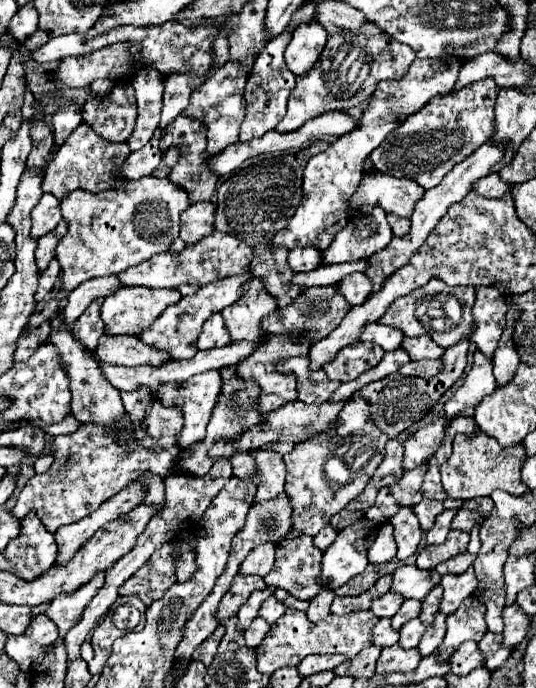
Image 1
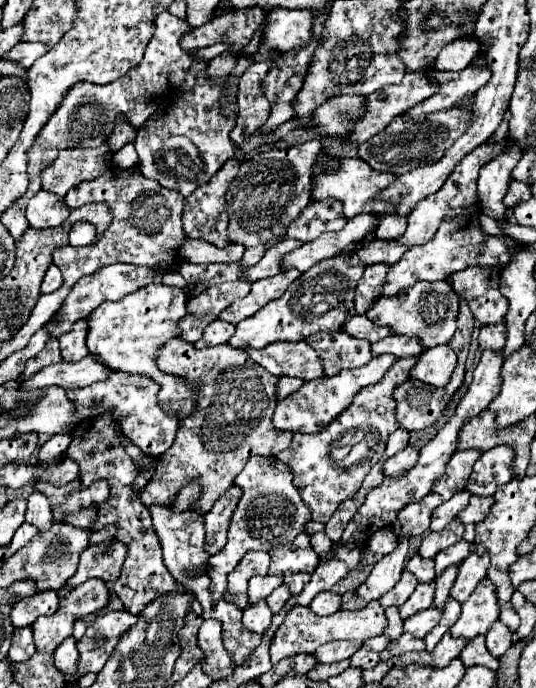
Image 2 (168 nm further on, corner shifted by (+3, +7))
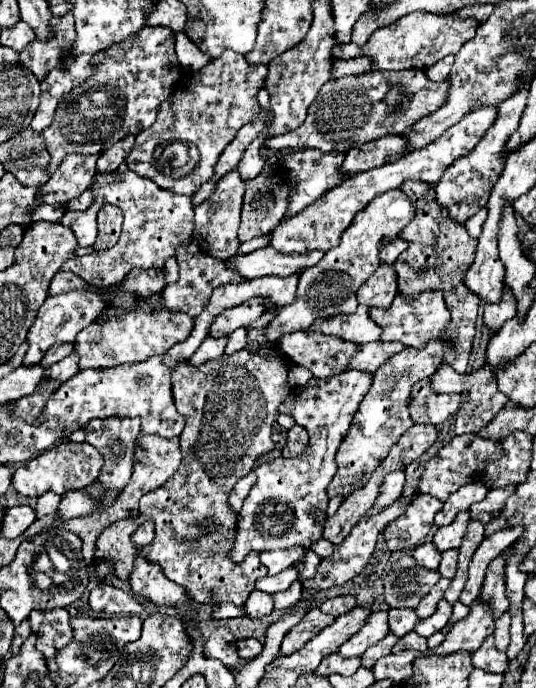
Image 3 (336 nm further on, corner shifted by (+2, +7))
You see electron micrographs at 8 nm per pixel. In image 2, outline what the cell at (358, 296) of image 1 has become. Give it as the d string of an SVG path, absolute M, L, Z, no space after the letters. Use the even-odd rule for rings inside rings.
M386 264L366 266L362 278L356 284L356 296L354 296L358 314L364 314L374 306L374 300L378 298L378 292L380 292L380 286L384 284L386 272L388 272Z

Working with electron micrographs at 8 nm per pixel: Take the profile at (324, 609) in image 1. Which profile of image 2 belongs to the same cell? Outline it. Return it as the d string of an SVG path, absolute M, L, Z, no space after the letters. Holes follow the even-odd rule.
M326 590L326 592L320 592L312 604L310 604L310 610L318 616L328 616L328 614L334 614L336 610L340 608L340 596Z

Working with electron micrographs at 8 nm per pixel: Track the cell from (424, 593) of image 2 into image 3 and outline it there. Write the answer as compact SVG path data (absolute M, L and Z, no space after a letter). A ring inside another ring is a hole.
M441 578L441 580L433 586L433 590L425 596L425 600L421 600L421 604L419 604L417 610L415 610L419 618L429 618L429 616L435 612L437 602L443 598L447 586L449 586L449 580L447 580L447 578Z

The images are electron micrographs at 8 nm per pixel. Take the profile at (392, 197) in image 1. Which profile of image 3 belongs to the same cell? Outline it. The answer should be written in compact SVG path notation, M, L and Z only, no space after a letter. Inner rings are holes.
M299 150L299 152L287 154L281 162L281 174L289 176L289 180L293 180L293 188L289 192L289 208L283 218L295 216L297 212L305 210L309 204L313 204L313 200L317 200L319 196L329 192L329 188L335 188L337 184L341 184L345 180L345 176L339 172L343 158L345 158L345 154L341 154L341 152L325 154L321 150Z

